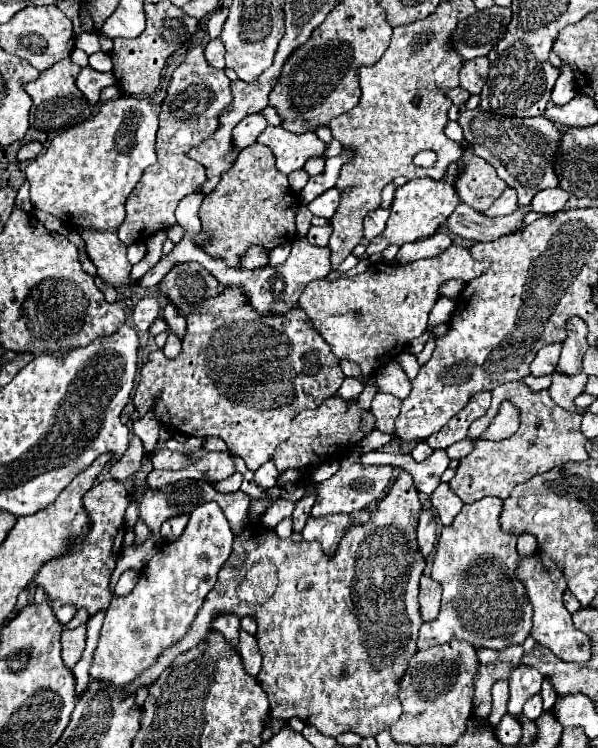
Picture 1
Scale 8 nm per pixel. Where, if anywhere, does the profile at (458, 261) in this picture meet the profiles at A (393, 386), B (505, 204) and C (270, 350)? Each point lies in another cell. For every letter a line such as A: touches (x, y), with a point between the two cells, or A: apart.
A: touches (384, 365)
B: apart
C: touches (318, 331)

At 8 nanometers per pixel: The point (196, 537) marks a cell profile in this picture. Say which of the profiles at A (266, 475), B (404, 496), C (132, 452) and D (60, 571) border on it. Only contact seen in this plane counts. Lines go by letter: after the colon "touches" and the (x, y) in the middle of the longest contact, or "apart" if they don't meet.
A: apart
B: touches (195, 616)
C: apart
D: touches (109, 604)

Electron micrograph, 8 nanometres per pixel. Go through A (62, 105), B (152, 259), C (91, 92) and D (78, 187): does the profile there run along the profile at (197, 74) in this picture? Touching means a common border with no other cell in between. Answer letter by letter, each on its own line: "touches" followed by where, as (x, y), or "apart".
A: apart
B: touches (155, 232)
C: apart
D: touches (143, 171)

